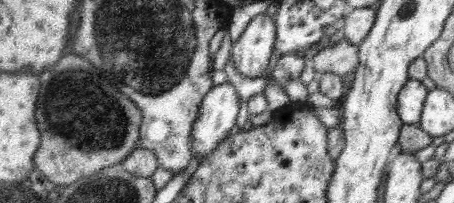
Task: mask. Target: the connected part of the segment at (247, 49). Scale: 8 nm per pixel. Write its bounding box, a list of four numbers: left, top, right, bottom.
[231,16,277,78]

